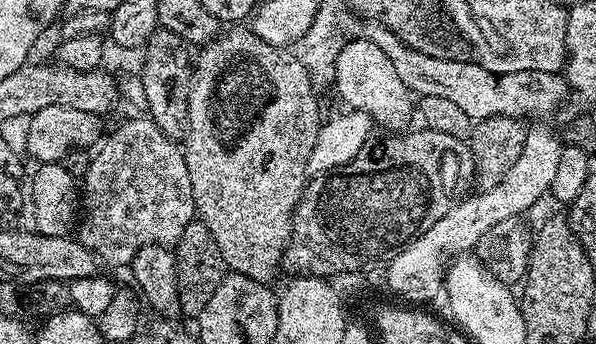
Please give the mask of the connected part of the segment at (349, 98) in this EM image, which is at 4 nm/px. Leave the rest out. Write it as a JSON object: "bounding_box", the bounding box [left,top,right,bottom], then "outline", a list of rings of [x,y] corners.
{"bounding_box":[333,36,412,132],"outline":[[[363,36],[349,42],[338,57],[334,60],[334,80],[333,85],[338,86],[338,94],[347,103],[345,104],[351,110],[359,110],[369,116],[375,123],[378,122],[390,132],[402,132],[411,125],[410,114],[412,118],[412,98],[408,93],[406,86],[400,80],[400,76],[396,76],[396,68],[392,68],[392,60],[388,60],[386,53],[376,44],[372,44],[370,39]]]}

